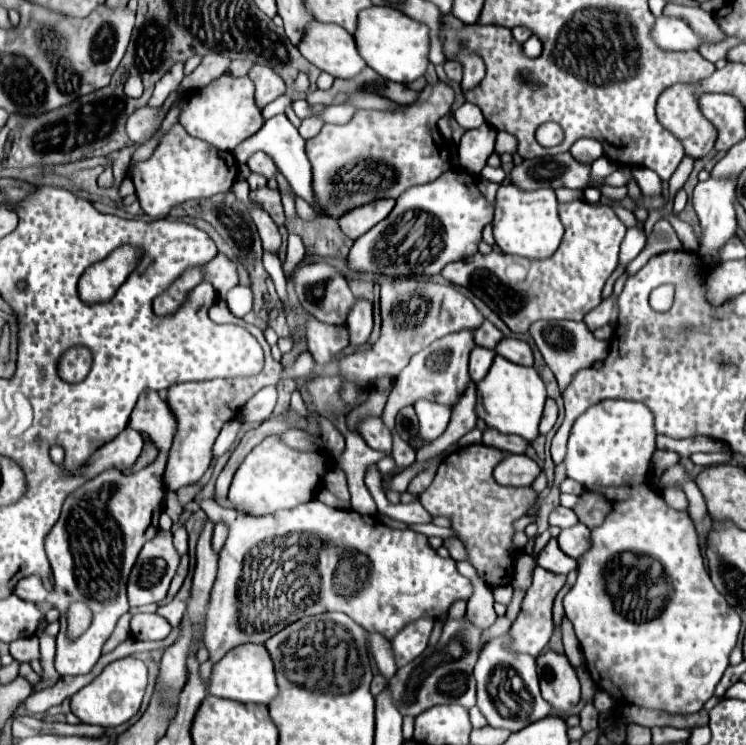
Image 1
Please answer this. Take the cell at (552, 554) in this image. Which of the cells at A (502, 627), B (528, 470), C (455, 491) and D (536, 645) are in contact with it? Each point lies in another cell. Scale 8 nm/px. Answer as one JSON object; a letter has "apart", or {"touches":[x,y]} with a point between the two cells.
{"A":"apart","B":"apart","C":"apart","D":{"touches":[550,571]}}

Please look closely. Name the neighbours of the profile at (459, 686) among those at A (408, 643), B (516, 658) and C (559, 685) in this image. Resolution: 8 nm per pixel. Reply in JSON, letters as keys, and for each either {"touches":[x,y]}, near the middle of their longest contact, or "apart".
{"A":{"touches":[414,658]},"B":{"touches":[474,675]},"C":"apart"}

